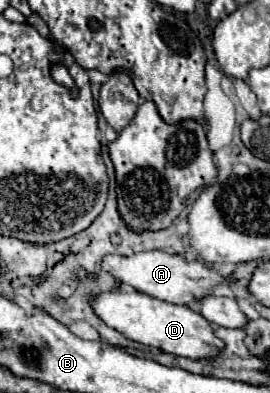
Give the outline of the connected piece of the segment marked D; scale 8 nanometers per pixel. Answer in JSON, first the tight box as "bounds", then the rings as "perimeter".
{"bounds":[89,287,223,359],"perimeter":[[[123,287],[93,295],[89,305],[107,327],[117,329],[131,341],[161,349],[165,353],[181,355],[187,359],[209,359],[223,349],[223,341],[215,337],[213,327],[207,323],[207,319],[201,319],[197,311],[185,305],[173,305],[145,293],[125,291]]]}

